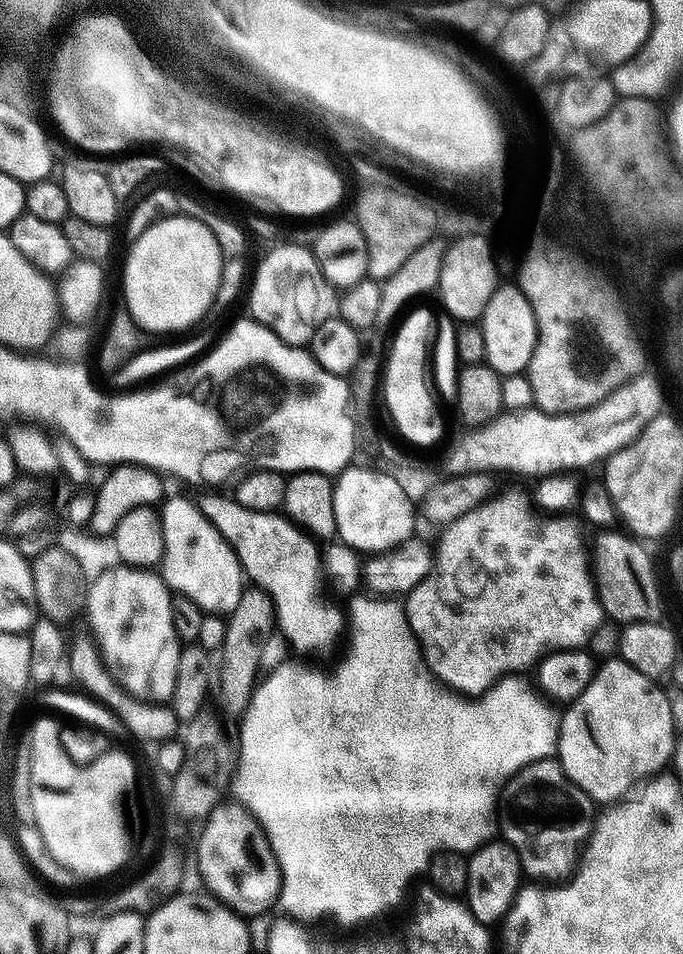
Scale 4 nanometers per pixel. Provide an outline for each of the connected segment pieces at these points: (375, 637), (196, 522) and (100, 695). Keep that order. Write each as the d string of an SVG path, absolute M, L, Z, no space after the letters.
M356 594L347 601L346 640L348 649L336 664L333 672L323 672L308 664L280 664L268 677L257 683L248 709L242 713L244 725L238 736L238 763L231 791L235 799L256 815L256 820L268 834L268 841L280 867L279 907L284 907L289 917L302 922L312 922L318 916L337 916L344 924L360 924L372 920L400 904L416 875L427 873L428 864L438 852L471 854L495 835L498 820L498 803L504 785L528 764L547 760L557 751L560 742L561 713L551 708L549 701L535 687L524 681L525 677L513 674L498 680L494 687L481 696L469 698L442 684L424 661L419 640L412 632L404 613L404 605L396 598L373 598Z
M169 495L159 509L162 522L162 538L164 539L164 559L162 561L162 579L173 593L193 600L206 614L227 614L238 606L238 598L242 598L246 587L244 569L240 567L234 550L228 540L204 517L199 503L187 500L184 496Z
M91 639L80 640L76 645L71 645L66 656L66 664L72 667L72 676L81 684L83 691L92 700L99 702L109 709L124 723L125 730L129 737L136 740L145 740L151 746L159 746L166 740L173 739L181 731L182 722L174 714L174 710L164 702L149 702L147 700L137 700L135 696L125 692L116 679L108 673L104 666L104 661L100 659L100 649L96 647Z

